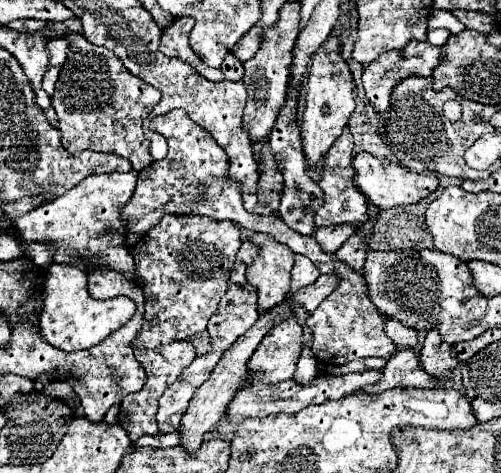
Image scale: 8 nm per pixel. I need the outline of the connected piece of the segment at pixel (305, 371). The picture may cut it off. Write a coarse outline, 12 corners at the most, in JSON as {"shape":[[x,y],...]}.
{"shape":[[311,329],[304,331],[301,357],[293,379],[309,385],[319,375],[311,351]]}

